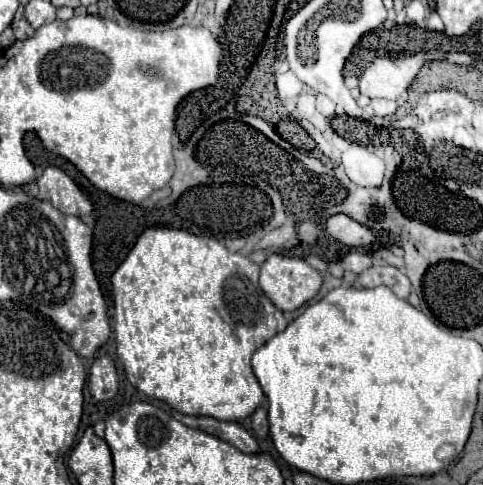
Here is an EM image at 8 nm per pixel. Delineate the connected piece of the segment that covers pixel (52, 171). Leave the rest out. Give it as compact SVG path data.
M47 166L37 178L39 200L51 202L63 214L79 216L81 212L91 212L91 202L75 186L75 182L57 166Z

